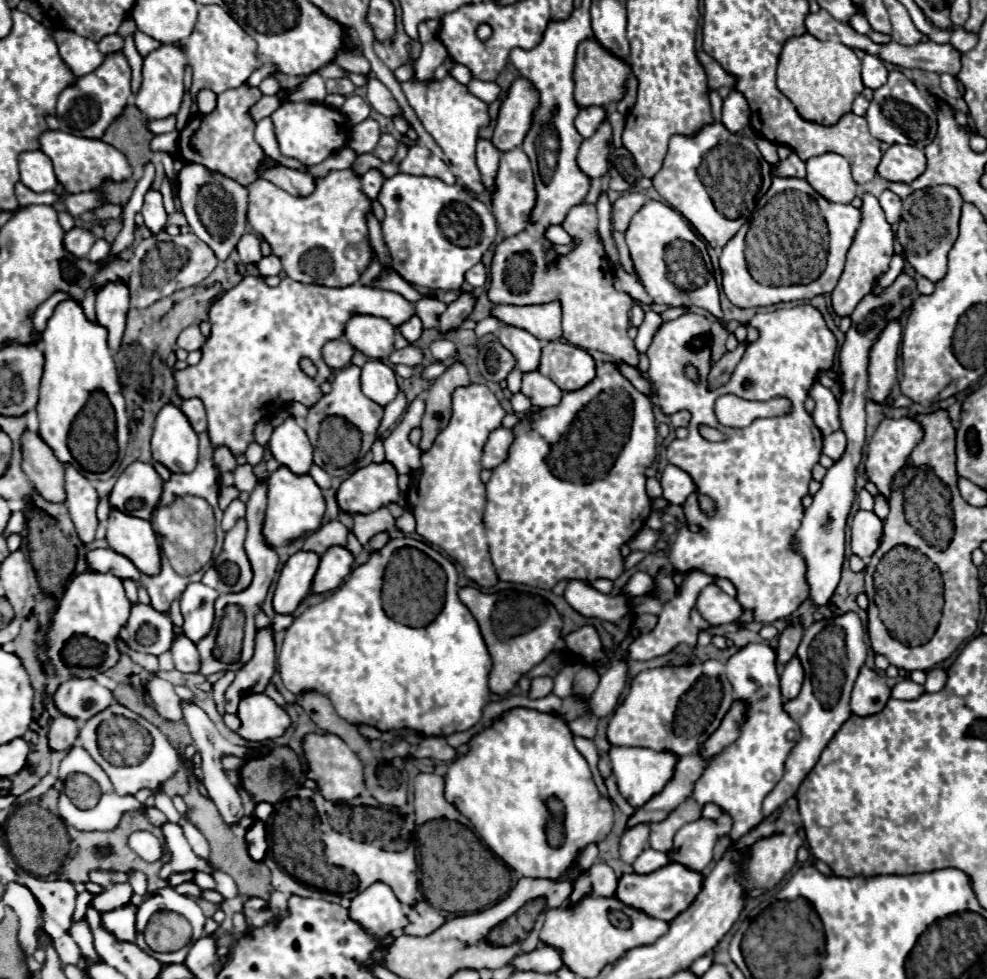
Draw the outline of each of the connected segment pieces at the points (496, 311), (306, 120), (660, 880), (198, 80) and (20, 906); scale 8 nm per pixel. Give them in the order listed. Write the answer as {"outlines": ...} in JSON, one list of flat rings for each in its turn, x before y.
{"outlines":[[[558,301,546,303,546,305,530,305,530,307,496,305,490,311,490,315,496,317,504,325,526,329,536,339,542,339,542,341,562,339,560,303]],[[308,101,286,103,272,113,272,123,282,155,294,157,308,167,322,163,328,155,344,147,348,141,348,121,340,111,330,109,324,103,308,103]],[[670,863,670,865,662,867,660,871,654,871,648,875,638,875,638,873,622,875,618,881,616,899,620,899,628,907,636,907,636,909,644,911,650,917,656,917,662,921,672,921,678,913,688,909,688,905,700,893,700,887,702,887,702,875,700,873,694,873,694,871,690,871,678,863]],[[202,5,198,13,198,23,192,35,186,39,186,55,192,65,192,95,200,89,212,89,222,93,230,87,240,87,256,69,256,41,218,5]],[[8,883,8,889,2,899,16,911,20,919,20,933,18,933,20,947,24,949,26,955,32,955,40,943,36,939,36,933,42,929,42,915,36,897,20,883]]]}

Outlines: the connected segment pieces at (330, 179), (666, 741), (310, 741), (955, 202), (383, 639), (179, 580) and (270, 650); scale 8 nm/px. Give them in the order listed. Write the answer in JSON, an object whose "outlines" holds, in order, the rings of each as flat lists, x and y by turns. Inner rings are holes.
{"outlines":[[[352,169,344,171,330,171,326,177,316,179,316,189,312,195,306,197,294,197,288,195,284,189,272,185,266,179,258,179,252,185,248,185,248,223,254,233,258,233,264,241,270,243,272,253,282,261,282,267,286,275,294,281,300,283,316,283,316,285,326,285,326,287,346,287,358,281,360,277,360,267,358,261,350,261,344,257,344,251,352,245,356,245,360,251,362,259,362,273,372,261,372,245,368,239,368,225,364,215,372,211,372,201,364,195,362,191,362,177,356,175]],[[714,659,680,667,640,671,630,683,630,693,608,721,608,741,612,745,672,751,678,757,694,753,718,729,722,717,734,701,732,685,728,683,724,671,724,663]],[[308,733,302,741,302,749,304,749,304,757,308,763,308,771,306,777,316,781,316,787,320,791,320,795,326,801,334,801,334,803,342,803,342,801,350,801,354,797,358,797,366,787,364,787,364,773,362,773,362,763,356,757,356,753,336,735,318,735,318,733]],[[934,185,928,189,920,189,914,191,908,199,904,199,904,211,898,223,896,237,900,239,904,257,914,267,914,271,934,283,946,275,948,267,946,257,958,237,960,205,962,205,960,193,952,185]],[[409,537,389,540,386,547,370,553,370,559,356,567,348,575,348,581,332,591,322,603,308,607,286,629,286,637,278,655,278,673,284,687,298,697,304,695,304,691,322,693,330,699,342,719,352,725,372,725,382,733,414,729,426,737,446,737,474,727,482,717,482,709,490,701,488,673,492,669,492,659,476,619,464,607,464,603,460,603,458,589,458,573,449,559,423,541],[403,547,422,551,436,561,446,574,444,609,428,627,412,629,404,627,402,623,392,623,392,619,388,619,380,607,380,583,384,569,390,561,390,555]],[[162,559,162,571,158,575,147,576,142,575,139,581,134,583,141,583,148,595,150,595,150,605,160,611,166,613,172,605,174,599,180,597,180,593,186,589,188,583,192,581,200,581,204,575,204,571,196,571,196,575,176,575,176,571,172,571,172,565,168,563,168,559]],[[266,627,256,635,254,657,240,671,236,671,234,681,226,689,226,713,236,713,240,699,250,693,250,687,268,685,274,671,276,671,274,639,272,629]]]}

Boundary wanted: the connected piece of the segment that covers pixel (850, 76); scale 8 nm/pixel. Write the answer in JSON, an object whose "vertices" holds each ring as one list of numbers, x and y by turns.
{"vertices":[[810,33,786,41,778,63,778,87,792,101,798,115,820,125,834,125,852,109,852,101,862,93,860,59,856,53,832,41,820,41]]}

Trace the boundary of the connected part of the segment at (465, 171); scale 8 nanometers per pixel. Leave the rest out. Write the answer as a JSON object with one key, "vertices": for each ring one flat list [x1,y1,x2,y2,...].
{"vertices":[[446,77,444,81,406,81,402,83,402,89,406,93,408,103,416,111,418,119,422,121,424,129,434,137,434,141,442,147,444,155,452,163,452,173,456,175,459,183,472,193,484,193,486,187,480,179,480,171,476,165,475,152,480,127,486,127,490,123,488,117,488,105,474,95,468,93,468,89,460,83,456,83,452,77]]}

